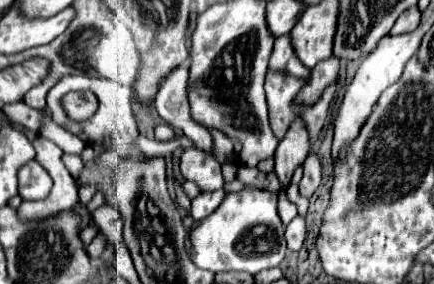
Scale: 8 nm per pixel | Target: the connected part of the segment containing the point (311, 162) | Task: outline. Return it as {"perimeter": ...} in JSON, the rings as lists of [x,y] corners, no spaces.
{"perimeter":[[[315,153],[307,155],[307,159],[303,163],[303,169],[305,171],[303,171],[303,179],[299,183],[299,189],[301,189],[303,197],[311,197],[321,183],[321,163],[319,163]]]}

